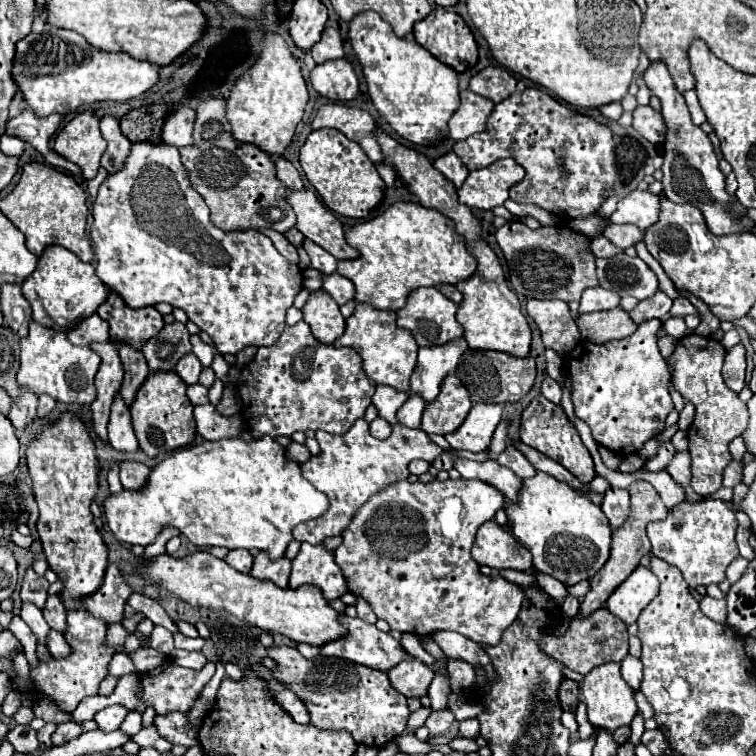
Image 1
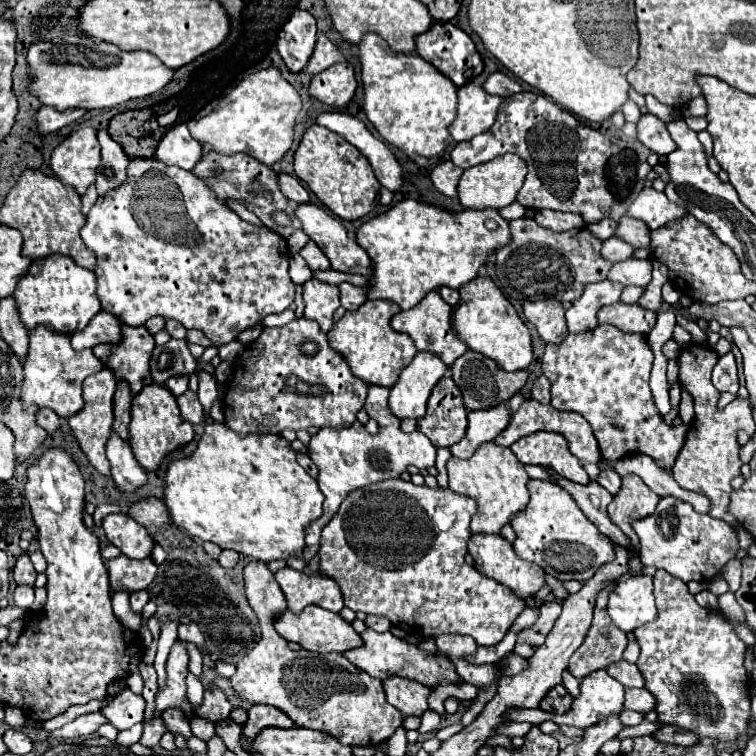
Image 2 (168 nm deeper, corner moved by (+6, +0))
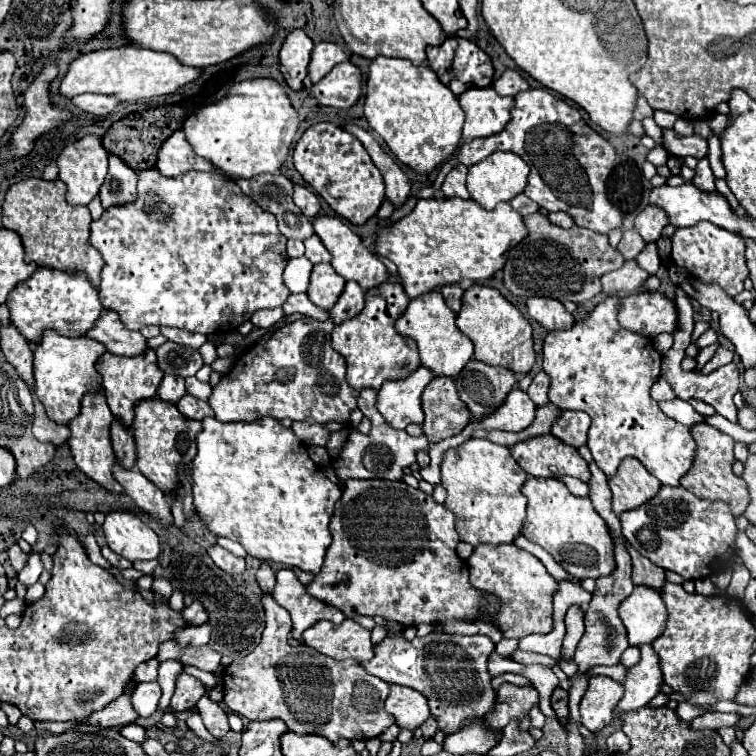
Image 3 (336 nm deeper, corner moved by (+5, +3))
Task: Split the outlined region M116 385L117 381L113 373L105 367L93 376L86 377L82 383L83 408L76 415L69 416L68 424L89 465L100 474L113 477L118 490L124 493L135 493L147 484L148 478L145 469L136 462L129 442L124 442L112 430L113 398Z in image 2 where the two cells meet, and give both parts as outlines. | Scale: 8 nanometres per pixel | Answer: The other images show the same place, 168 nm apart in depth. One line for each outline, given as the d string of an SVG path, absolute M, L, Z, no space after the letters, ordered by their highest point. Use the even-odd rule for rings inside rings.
M102 367L102 370L93 376L86 377L82 383L83 408L76 415L69 416L68 419L70 430L74 433L87 462L104 476L111 476L110 463L106 457L106 446L113 432L113 398L116 385L117 381L113 377L113 373L105 367Z
M111 433L106 446L106 457L111 467L111 477L118 490L135 493L147 484L147 473L134 458L129 442Z

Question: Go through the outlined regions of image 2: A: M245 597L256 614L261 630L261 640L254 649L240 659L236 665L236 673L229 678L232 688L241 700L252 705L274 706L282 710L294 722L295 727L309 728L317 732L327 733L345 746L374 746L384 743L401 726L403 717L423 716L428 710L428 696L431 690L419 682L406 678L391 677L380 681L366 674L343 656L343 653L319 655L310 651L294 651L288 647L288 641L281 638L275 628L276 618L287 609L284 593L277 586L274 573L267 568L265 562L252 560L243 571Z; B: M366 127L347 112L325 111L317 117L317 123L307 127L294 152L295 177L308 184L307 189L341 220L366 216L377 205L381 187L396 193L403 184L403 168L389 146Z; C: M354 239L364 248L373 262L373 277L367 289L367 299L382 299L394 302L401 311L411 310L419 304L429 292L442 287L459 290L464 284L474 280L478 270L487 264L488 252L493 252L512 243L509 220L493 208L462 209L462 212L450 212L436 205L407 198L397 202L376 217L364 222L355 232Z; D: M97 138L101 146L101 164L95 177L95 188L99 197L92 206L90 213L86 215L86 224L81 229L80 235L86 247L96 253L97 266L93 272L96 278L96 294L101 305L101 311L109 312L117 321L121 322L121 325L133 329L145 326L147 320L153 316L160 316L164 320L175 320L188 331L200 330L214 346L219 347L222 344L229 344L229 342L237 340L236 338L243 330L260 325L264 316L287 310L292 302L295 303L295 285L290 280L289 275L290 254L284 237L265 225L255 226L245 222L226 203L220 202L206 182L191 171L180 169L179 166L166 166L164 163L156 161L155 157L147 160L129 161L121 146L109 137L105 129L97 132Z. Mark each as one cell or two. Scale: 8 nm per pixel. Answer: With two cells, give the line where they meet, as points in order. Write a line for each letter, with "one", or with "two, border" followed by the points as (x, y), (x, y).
A: two, border (383, 681), (382, 686), (385, 698), (402, 717)
B: two, border (316, 123), (327, 127), (331, 131), (335, 131), (349, 141), (367, 160), (381, 186)
C: one
D: two, border (129, 161), (126, 166), (126, 176), (123, 183), (99, 197)

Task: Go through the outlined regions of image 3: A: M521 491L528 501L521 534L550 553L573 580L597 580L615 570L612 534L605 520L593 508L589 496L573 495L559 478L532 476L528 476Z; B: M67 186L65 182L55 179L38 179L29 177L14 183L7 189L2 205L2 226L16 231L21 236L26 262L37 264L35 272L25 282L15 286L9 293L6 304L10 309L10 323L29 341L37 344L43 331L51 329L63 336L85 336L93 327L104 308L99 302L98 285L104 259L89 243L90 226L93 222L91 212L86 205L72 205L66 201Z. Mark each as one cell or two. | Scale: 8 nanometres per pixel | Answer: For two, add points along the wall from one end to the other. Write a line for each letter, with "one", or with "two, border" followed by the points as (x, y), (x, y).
A: one
B: two, border (37, 266), (46, 265), (67, 271), (81, 270), (97, 286)

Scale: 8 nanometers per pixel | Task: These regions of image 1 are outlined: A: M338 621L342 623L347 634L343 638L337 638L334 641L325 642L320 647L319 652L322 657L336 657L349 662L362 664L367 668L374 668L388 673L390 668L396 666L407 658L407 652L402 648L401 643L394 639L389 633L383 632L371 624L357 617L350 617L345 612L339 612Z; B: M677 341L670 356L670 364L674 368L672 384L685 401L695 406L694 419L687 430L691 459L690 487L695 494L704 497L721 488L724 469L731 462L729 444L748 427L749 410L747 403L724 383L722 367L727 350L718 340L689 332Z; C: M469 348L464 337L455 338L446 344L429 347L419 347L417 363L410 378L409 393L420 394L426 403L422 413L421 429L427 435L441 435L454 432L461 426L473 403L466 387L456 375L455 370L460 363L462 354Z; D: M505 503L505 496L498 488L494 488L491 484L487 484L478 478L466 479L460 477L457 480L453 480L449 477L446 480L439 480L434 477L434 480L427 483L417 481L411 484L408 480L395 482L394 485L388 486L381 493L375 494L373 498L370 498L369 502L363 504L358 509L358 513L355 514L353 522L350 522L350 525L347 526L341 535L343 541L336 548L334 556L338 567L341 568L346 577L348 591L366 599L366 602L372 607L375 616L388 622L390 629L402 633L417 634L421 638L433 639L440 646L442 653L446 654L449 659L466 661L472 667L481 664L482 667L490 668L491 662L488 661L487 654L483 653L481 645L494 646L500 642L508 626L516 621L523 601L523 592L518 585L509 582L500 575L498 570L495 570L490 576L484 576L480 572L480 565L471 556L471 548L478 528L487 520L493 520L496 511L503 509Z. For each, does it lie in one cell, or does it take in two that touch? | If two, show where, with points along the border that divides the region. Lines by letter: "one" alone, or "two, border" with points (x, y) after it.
A: one
B: one
C: two, border (454, 373), (450, 372), (443, 378), (440, 382), (437, 396), (426, 403)
D: two, border (430, 637), (435, 630), (446, 629), (461, 633), (480, 645)

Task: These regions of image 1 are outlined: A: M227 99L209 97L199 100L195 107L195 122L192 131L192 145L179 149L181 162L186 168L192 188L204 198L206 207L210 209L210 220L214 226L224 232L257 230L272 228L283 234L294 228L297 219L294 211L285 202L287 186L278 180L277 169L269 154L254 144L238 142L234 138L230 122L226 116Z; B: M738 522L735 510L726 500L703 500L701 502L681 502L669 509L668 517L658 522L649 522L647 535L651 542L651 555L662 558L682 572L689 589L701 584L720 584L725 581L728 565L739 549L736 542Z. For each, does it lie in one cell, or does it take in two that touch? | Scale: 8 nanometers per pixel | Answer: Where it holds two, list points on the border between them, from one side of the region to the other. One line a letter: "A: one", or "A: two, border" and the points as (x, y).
A: one
B: one

